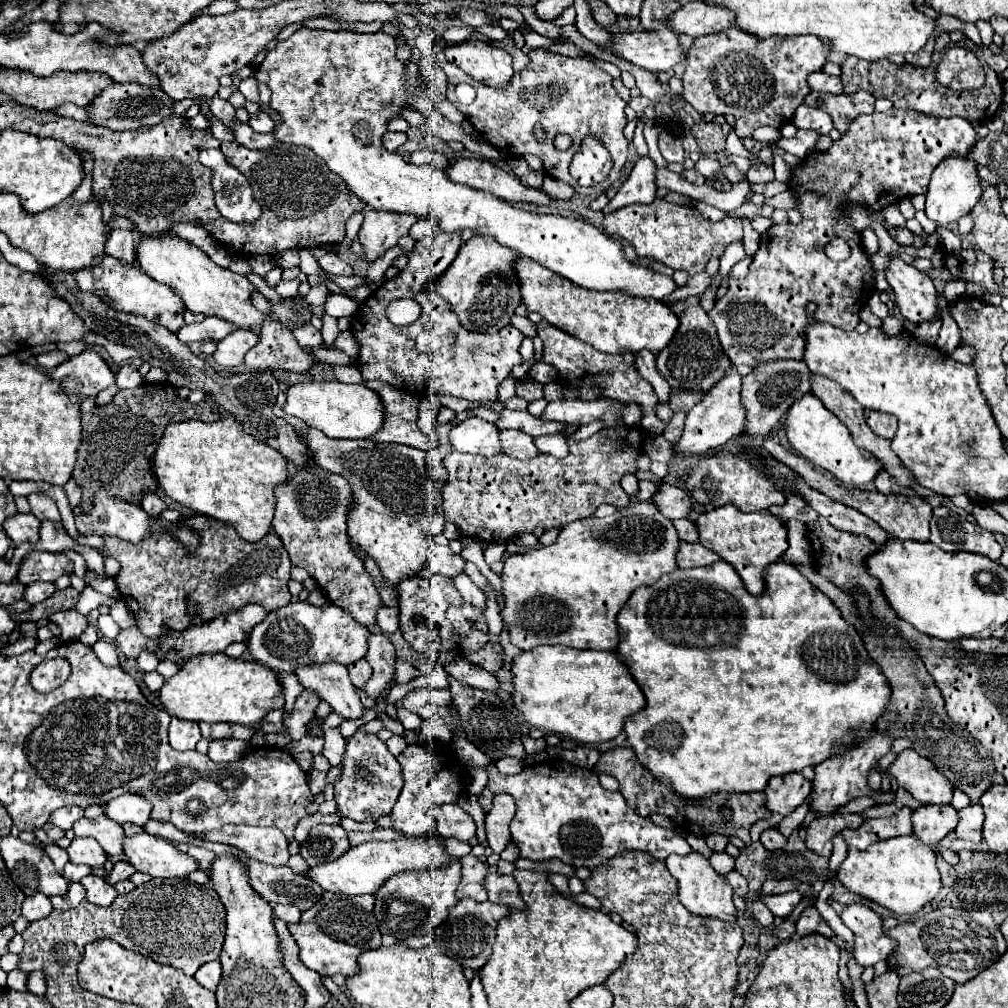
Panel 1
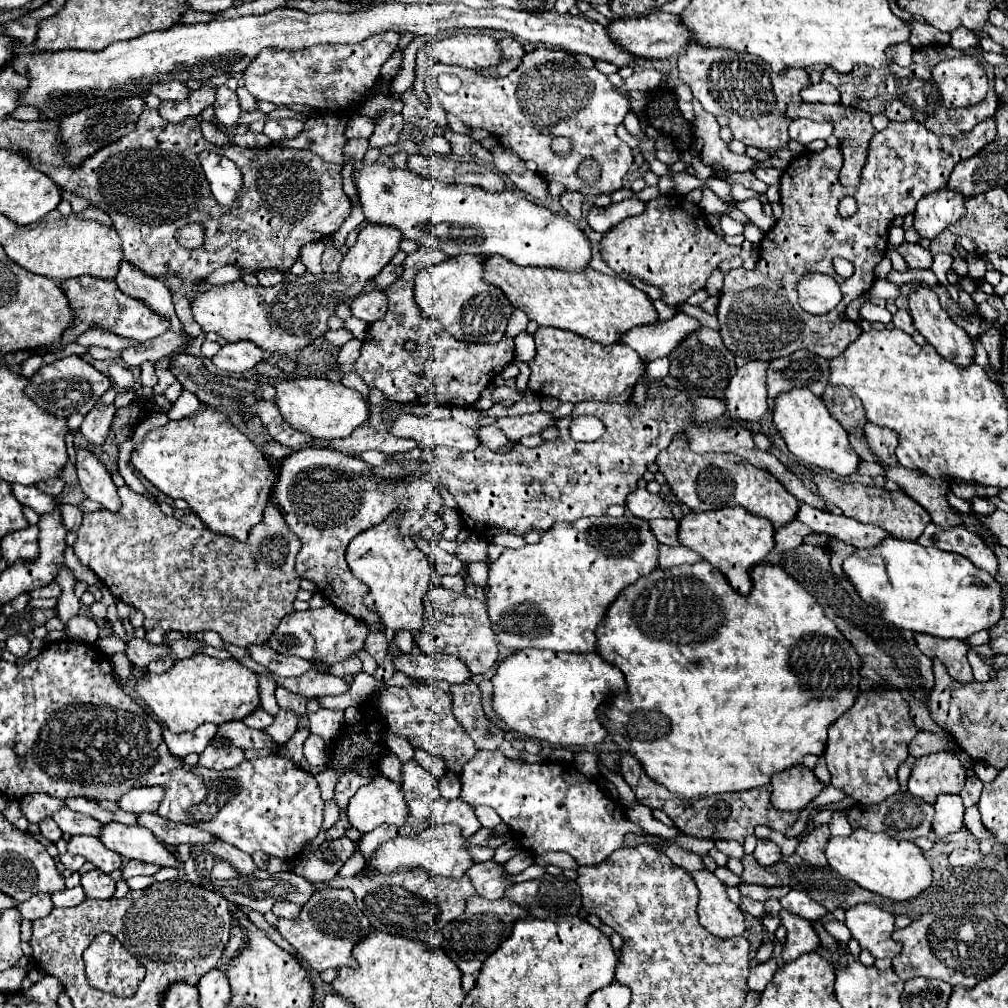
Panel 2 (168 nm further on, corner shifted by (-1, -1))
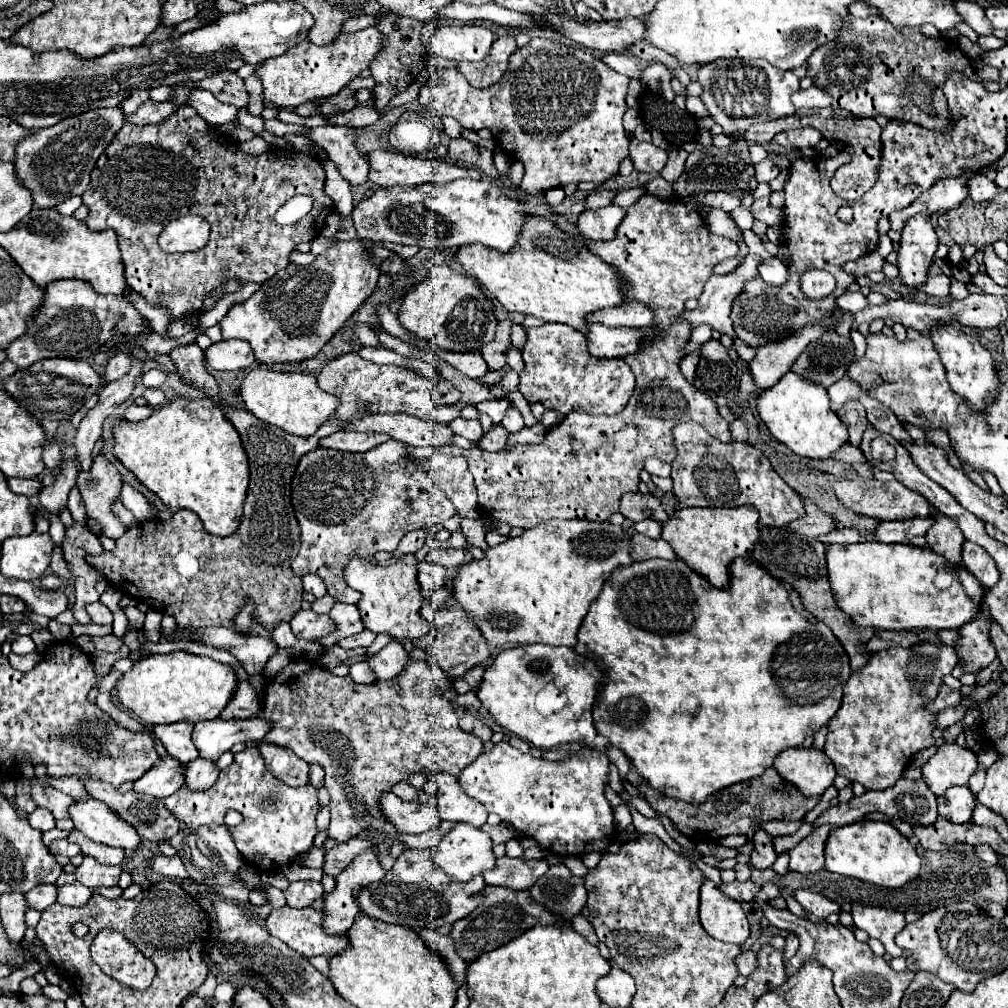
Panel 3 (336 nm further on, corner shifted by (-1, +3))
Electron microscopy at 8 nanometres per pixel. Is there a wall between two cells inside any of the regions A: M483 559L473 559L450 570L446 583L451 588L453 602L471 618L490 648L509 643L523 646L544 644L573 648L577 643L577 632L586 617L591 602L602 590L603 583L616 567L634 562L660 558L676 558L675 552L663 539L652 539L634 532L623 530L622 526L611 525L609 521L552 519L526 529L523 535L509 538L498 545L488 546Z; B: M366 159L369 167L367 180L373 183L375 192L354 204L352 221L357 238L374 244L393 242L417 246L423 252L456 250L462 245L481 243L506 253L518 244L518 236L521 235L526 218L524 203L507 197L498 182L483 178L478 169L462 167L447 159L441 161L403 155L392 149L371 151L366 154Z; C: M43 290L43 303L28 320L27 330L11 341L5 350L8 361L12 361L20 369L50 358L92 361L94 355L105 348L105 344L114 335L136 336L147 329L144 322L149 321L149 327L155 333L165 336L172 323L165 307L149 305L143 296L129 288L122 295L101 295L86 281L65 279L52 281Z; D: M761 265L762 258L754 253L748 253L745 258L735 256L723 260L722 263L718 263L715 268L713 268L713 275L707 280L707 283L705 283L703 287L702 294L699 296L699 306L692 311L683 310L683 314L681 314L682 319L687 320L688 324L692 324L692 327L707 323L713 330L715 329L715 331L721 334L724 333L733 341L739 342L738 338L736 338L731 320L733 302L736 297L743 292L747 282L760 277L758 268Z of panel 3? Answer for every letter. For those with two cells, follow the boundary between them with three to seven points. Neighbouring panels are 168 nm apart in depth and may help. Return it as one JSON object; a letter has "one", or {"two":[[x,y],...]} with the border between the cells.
{"A":{"two":[[633,531],[629,538],[630,549],[628,551],[633,562]]},"B":{"two":[[483,178],[464,177],[442,183],[393,185],[375,189]]},"C":{"two":[[124,294],[126,299],[146,320]]},"D":{"two":[[744,258],[732,270],[724,274],[713,274]]}}

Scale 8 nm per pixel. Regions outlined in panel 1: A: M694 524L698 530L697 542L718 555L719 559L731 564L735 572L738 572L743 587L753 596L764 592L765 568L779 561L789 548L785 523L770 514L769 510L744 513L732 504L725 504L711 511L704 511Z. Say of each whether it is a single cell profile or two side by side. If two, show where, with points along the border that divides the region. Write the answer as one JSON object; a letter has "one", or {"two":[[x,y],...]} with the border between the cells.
{"A":"one"}

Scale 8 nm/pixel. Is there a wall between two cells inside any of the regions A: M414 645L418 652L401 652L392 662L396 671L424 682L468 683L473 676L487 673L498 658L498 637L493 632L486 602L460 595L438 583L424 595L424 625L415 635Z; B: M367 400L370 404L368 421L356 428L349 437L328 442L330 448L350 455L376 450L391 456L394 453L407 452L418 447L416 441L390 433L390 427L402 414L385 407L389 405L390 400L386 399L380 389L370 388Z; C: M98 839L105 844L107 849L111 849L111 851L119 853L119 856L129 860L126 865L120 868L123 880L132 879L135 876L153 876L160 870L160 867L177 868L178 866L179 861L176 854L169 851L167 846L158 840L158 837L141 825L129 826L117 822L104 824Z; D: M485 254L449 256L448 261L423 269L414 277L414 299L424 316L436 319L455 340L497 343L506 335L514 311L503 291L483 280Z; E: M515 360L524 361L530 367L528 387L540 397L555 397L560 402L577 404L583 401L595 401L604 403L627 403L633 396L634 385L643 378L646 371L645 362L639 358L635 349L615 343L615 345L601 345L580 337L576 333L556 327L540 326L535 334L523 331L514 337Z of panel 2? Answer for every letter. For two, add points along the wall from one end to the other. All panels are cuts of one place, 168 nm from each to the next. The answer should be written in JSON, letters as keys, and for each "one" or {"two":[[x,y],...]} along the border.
{"A":{"two":[[418,652],[454,655],[461,659],[474,675]]},"B":"one","C":{"two":[[129,860],[141,860],[160,866]]},"D":"one","E":{"two":[[534,334],[536,353],[529,363]]}}

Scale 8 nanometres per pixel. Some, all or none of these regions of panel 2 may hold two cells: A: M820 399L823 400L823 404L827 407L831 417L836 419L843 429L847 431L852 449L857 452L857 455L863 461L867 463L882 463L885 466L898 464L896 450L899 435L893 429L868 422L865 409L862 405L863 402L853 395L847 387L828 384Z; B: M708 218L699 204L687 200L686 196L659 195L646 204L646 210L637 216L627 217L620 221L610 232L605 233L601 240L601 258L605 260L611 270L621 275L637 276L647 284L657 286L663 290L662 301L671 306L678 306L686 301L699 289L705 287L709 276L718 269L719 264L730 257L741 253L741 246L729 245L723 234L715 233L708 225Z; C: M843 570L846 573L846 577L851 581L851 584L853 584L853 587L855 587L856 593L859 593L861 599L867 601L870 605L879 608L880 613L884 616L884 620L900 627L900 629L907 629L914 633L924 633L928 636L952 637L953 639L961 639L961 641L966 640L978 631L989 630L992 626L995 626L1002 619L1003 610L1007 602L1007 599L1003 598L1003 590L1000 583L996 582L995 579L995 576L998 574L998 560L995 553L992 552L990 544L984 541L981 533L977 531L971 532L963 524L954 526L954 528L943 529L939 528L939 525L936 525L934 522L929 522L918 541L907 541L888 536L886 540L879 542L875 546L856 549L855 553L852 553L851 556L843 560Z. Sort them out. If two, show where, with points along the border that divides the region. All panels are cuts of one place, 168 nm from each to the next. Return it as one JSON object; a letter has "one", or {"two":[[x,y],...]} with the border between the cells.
{"A":{"two":[[867,421],[863,427],[867,444],[881,462]]},"B":"one","C":{"two":[[917,541],[925,546],[931,545],[964,555],[994,576]]}}

